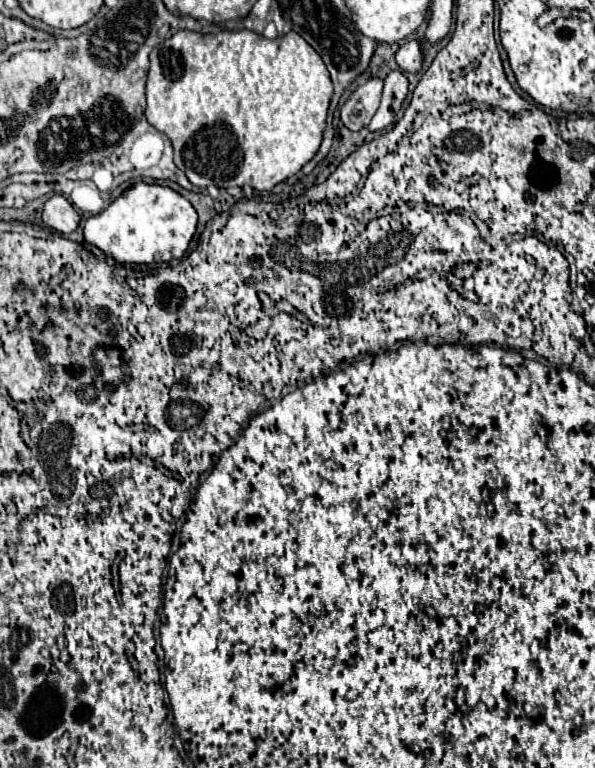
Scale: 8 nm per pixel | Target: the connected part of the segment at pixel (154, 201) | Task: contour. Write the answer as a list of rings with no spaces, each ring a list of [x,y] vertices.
[[[138,182],[122,192],[106,210],[90,216],[84,224],[84,238],[98,246],[118,264],[170,262],[184,256],[196,232],[198,214],[194,206],[168,186]]]

